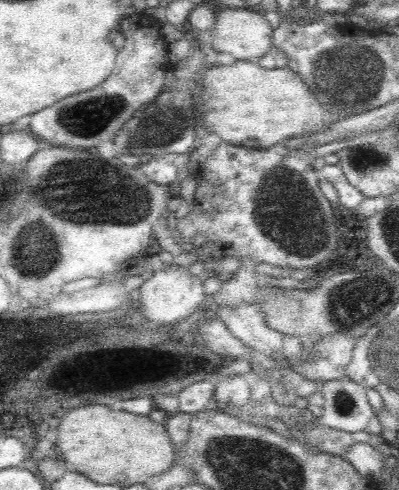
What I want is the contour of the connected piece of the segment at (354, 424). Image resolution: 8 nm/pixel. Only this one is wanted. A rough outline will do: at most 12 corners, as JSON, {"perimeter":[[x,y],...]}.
{"perimeter":[[347,376],[317,388],[315,424],[365,431],[375,415],[366,388]]}

